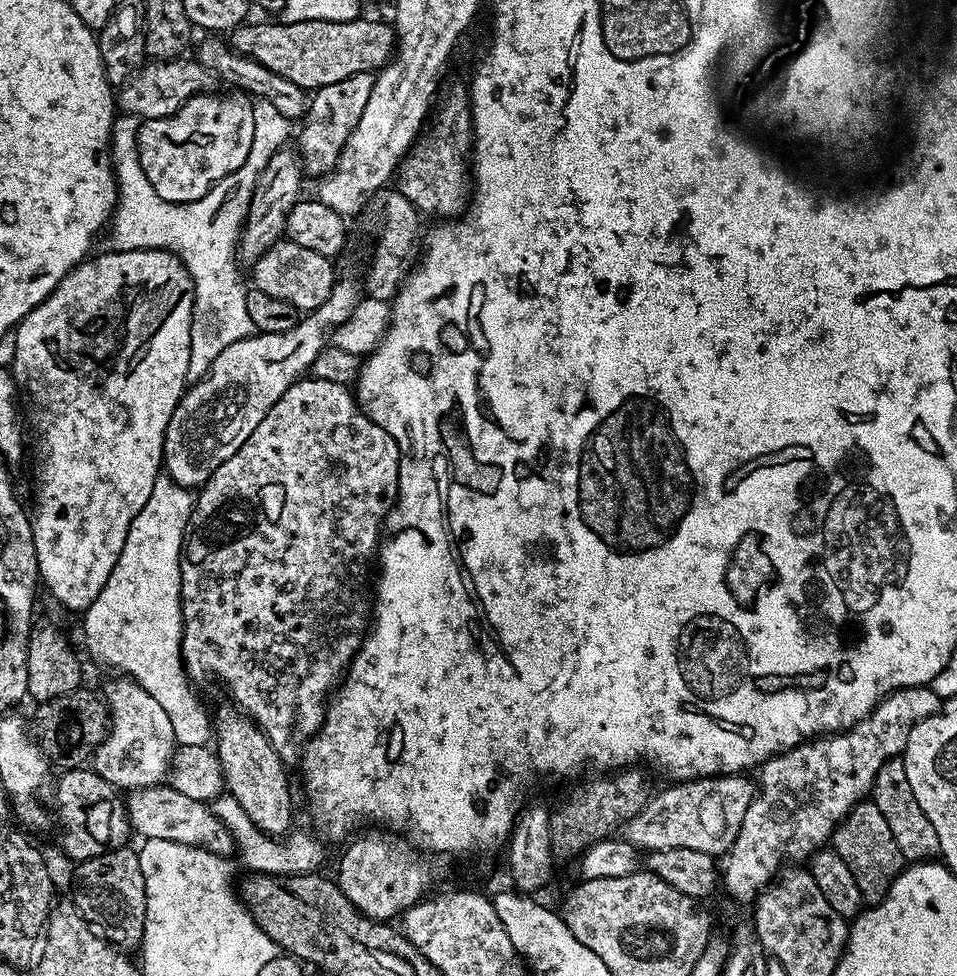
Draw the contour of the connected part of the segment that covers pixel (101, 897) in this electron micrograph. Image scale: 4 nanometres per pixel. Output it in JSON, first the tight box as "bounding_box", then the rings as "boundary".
{"bounding_box":[74,846,146,950],"boundary":[[[125,846],[122,848],[114,848],[109,851],[98,854],[94,858],[89,860],[81,860],[75,865],[76,868],[76,897],[74,897],[74,903],[80,915],[92,925],[93,928],[99,930],[104,939],[108,941],[109,944],[115,946],[120,950],[128,950],[124,948],[136,948],[141,947],[144,938],[144,923],[146,922],[146,882],[142,878],[142,866],[140,865],[140,853],[139,851],[133,850],[131,852],[131,847]]]}

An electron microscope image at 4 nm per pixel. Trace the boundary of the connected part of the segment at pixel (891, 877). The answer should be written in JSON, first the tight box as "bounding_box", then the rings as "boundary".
{"bounding_box":[830,802,906,906],"boundary":[[[871,802],[855,804],[848,811],[848,817],[832,831],[830,848],[850,868],[858,890],[861,891],[863,903],[868,906],[884,901],[890,886],[906,867],[906,861],[898,850],[898,842],[894,842],[894,834],[890,834],[890,826],[886,826],[886,818],[882,818],[882,810],[878,810],[878,806]]]}

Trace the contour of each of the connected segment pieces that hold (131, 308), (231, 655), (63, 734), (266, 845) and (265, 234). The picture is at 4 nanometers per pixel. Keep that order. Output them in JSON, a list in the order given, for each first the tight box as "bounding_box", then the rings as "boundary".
[{"bounding_box":[10,248,194,610],"boundary":[[[143,248],[129,252],[108,250],[105,256],[95,256],[85,258],[77,268],[70,270],[70,274],[66,274],[66,278],[58,282],[56,289],[16,326],[16,349],[12,352],[12,364],[10,363],[10,371],[17,385],[21,389],[28,388],[26,424],[30,429],[31,443],[32,440],[36,443],[36,452],[40,455],[36,460],[36,512],[34,508],[30,516],[40,579],[43,587],[48,587],[49,594],[58,603],[65,604],[68,608],[80,608],[79,610],[86,610],[94,602],[94,598],[102,594],[106,578],[110,578],[110,570],[114,570],[118,554],[122,554],[130,522],[134,522],[138,510],[146,506],[146,498],[150,498],[152,491],[158,487],[159,480],[156,479],[162,476],[166,426],[186,391],[194,298],[194,282],[186,266],[173,252],[167,252],[165,248]]]},{"bounding_box":[180,378,401,765],"boundary":[[[301,378],[289,386],[278,402],[274,402],[266,418],[254,426],[254,434],[250,434],[240,449],[230,454],[230,458],[226,458],[218,470],[214,470],[195,497],[184,531],[184,546],[180,550],[180,605],[184,615],[180,657],[184,660],[184,670],[192,682],[204,680],[207,676],[217,676],[236,699],[233,700],[235,707],[252,717],[285,765],[295,765],[305,743],[320,731],[326,705],[334,689],[344,679],[370,627],[369,605],[367,608],[364,604],[356,604],[356,595],[368,576],[368,563],[371,560],[373,563],[377,555],[384,519],[398,499],[401,463],[399,444],[361,410],[349,385]]]},{"bounding_box":[33,688,108,770],"boundary":[[[86,688],[39,704],[34,710],[33,737],[49,761],[58,762],[64,770],[87,763],[108,734],[108,707],[99,693],[94,694]]]},{"bounding_box":[214,794,326,878],"boundary":[[[221,794],[214,801],[214,811],[219,820],[230,830],[235,847],[240,848],[246,863],[252,867],[251,871],[256,874],[267,876],[279,876],[281,878],[293,874],[316,872],[323,866],[326,860],[325,846],[314,836],[302,830],[289,831],[282,839],[273,838],[263,832],[250,820],[250,814],[238,806],[238,802],[231,794]]]},{"bounding_box":[238,146,302,262],"boundary":[[[285,146],[276,152],[256,182],[256,189],[248,207],[248,218],[244,221],[244,230],[240,234],[238,245],[239,255],[248,259],[248,262],[254,262],[271,244],[275,244],[284,236],[286,218],[297,200],[301,199],[302,165],[299,155],[290,149],[291,147]]]}]

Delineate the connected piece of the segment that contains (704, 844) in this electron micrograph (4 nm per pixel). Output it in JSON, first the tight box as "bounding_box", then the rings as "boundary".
{"bounding_box":[622,774,757,857],"boundary":[[[744,774],[730,776],[704,776],[700,780],[685,780],[672,782],[660,793],[649,795],[648,801],[625,822],[622,829],[623,839],[629,840],[637,850],[657,852],[658,850],[670,850],[671,848],[685,848],[686,850],[702,850],[706,854],[719,857],[727,853],[732,847],[734,838],[742,826],[742,818],[746,818],[746,810],[750,810],[750,802],[756,796],[757,785],[748,781]]]}

